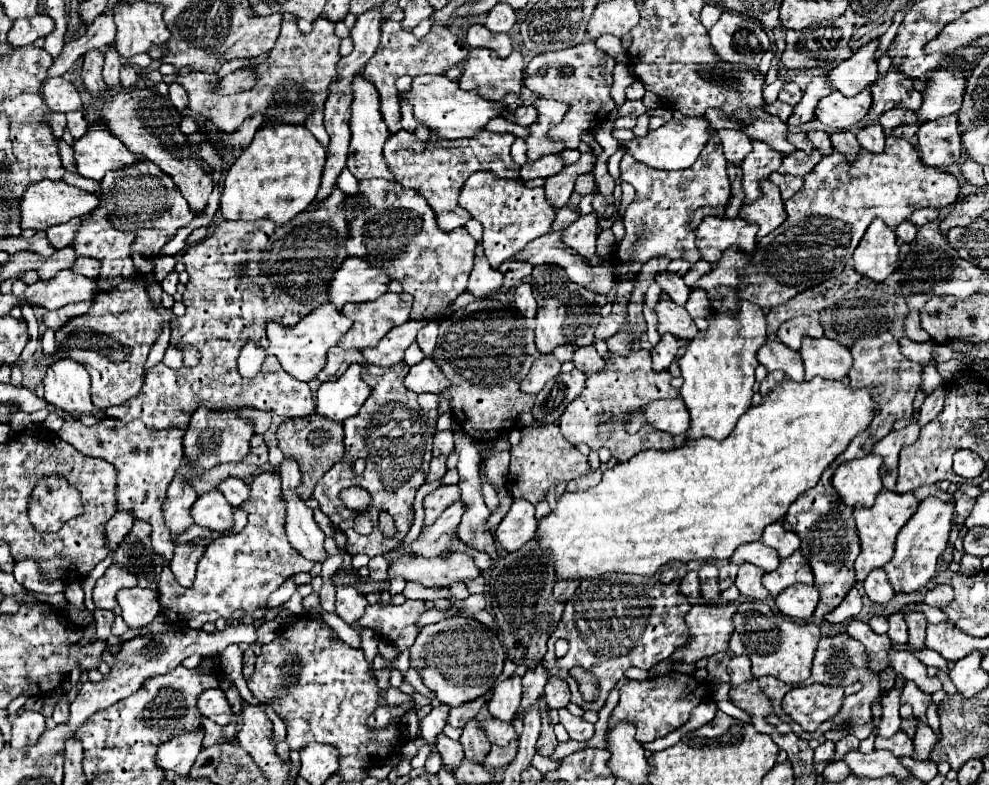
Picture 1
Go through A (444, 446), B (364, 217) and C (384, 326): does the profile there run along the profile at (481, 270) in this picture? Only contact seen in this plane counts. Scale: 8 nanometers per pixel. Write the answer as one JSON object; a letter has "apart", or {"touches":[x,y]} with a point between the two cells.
{"A":"apart","B":{"touches":[469,273]},"C":"apart"}

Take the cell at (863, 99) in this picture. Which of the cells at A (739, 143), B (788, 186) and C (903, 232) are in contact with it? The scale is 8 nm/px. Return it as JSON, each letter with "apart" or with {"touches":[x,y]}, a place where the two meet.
{"A":"apart","B":"apart","C":"apart"}

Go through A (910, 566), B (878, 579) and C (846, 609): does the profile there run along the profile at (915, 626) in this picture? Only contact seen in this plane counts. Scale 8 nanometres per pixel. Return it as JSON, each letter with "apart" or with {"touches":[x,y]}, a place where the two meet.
{"A":"apart","B":"apart","C":"apart"}

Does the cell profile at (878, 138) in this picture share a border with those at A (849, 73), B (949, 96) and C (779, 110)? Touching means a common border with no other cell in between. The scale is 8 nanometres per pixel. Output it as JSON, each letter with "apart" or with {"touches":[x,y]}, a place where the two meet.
{"A":"apart","B":"apart","C":"apart"}

